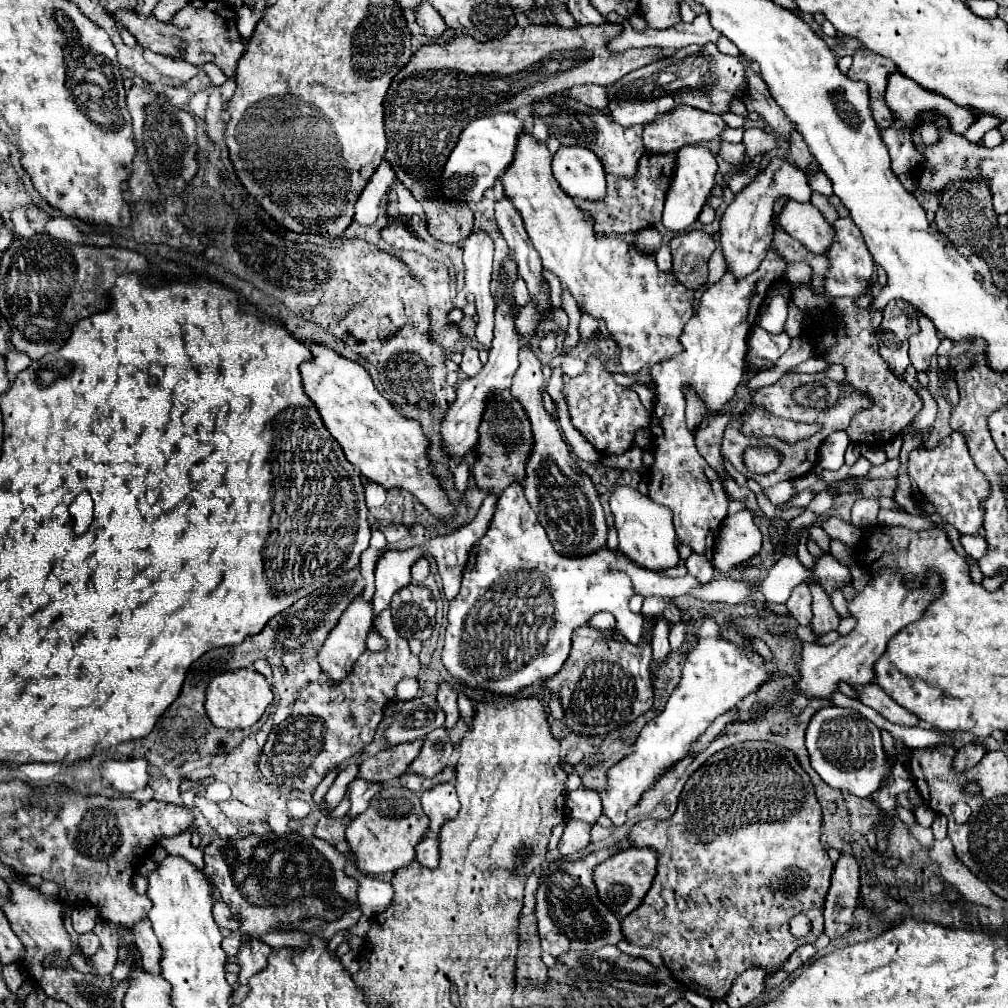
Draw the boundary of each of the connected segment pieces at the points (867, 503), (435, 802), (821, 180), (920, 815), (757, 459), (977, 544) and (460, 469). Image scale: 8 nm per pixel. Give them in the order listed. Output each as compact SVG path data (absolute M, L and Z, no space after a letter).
M858 499L852 507L852 525L856 525L856 527L876 525L878 509L880 507L878 507L876 499Z
M440 783L422 793L422 807L430 819L430 831L438 833L440 827L458 815L460 803L452 783Z
M822 171L816 173L816 175L812 175L812 177L808 177L808 183L810 183L810 187L812 187L814 191L818 191L818 193L822 193L822 195L826 195L826 197L832 195L830 179L826 179L826 175L824 175Z
M920 805L920 807L914 811L914 815L916 815L916 821L918 821L922 827L930 827L930 825L934 823L934 817L936 817L936 813L934 813L930 807L926 807L926 805Z
M750 447L746 449L744 455L744 464L749 472L763 475L774 471L780 465L780 455L776 453L776 449L770 447Z
M960 535L960 543L964 551L976 561L986 553L986 541L980 535Z
M460 461L458 467L454 469L454 479L456 479L458 491L466 491L466 487L468 487L468 477L470 477L470 465L468 465L466 461Z

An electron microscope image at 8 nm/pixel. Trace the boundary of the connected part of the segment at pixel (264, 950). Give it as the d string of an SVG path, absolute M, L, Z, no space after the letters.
M242 941L236 953L238 959L238 985L246 985L248 979L256 973L262 971L268 963L268 955L272 953L272 949L260 941Z

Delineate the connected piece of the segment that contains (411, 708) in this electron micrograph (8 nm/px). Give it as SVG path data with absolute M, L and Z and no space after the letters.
M422 695L404 705L404 709L394 717L390 727L384 731L388 745L408 743L426 737L436 727L444 725L444 711L438 707L434 695Z

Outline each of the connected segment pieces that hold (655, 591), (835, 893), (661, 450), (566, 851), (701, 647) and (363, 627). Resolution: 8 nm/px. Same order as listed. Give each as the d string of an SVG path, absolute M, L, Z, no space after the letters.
M510 483L498 497L496 513L486 535L472 547L460 593L450 603L442 661L450 675L462 683L510 695L556 675L568 659L574 629L586 625L598 611L612 613L618 631L632 645L638 645L643 624L634 624L638 617L628 616L632 595L658 595L664 599L696 597L704 603L738 605L748 603L750 591L756 587L768 603L786 603L792 589L800 583L809 583L812 577L819 580L826 595L844 589L852 581L850 567L832 555L818 557L812 569L806 569L796 555L782 557L758 585L732 577L716 577L710 583L700 583L690 575L672 579L656 571L646 571L638 563L630 563L618 549L608 547L582 557L566 557L554 551L544 527L524 497L522 485Z
M840 853L834 865L832 885L824 907L824 933L830 939L842 937L854 923L854 909L860 897L860 865L848 855Z
M770 247L760 267L736 279L730 271L716 283L706 283L700 297L700 305L692 319L686 323L680 343L684 351L678 357L666 359L650 369L654 381L654 415L650 423L654 443L654 465L650 469L650 499L670 507L674 515L674 527L678 541L690 543L692 551L712 559L712 545L718 535L718 527L728 511L728 495L722 485L722 475L714 471L704 457L696 451L694 433L686 427L684 409L686 397L682 387L688 383L704 399L710 413L718 413L732 397L746 369L746 339L756 323L758 311L768 297L768 291L776 281L782 279L786 261Z
M568 819L564 823L564 835L558 843L560 855L572 855L590 845L590 823L582 823L580 819Z
M706 619L696 633L698 641L686 655L682 677L668 697L664 713L660 713L642 729L634 743L636 751L608 771L608 793L602 799L602 805L614 827L624 823L626 811L640 801L642 793L648 791L666 769L678 763L678 759L686 757L690 743L694 743L694 739L698 739L718 715L730 711L744 697L756 693L764 683L774 679L760 653L722 639L720 627L712 619Z
M362 595L358 599L354 599L350 603L350 607L342 613L342 619L336 623L336 627L330 631L326 643L322 645L320 653L318 653L318 663L322 667L322 671L326 671L326 675L330 675L332 681L342 681L352 665L356 663L356 659L366 651L366 635L372 627L372 615L374 615L374 607L372 603L368 603Z

